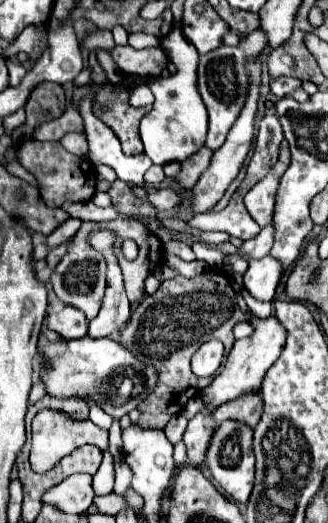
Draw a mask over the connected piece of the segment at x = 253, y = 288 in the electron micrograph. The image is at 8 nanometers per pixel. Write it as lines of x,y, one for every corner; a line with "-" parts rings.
270,255
264,259
248,259
248,269
242,275
244,287
252,293
252,297
262,301
272,301
278,283
284,277
284,267
278,259
272,259

